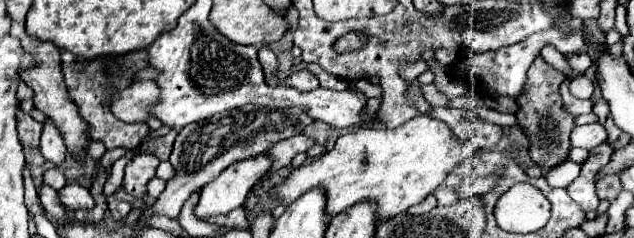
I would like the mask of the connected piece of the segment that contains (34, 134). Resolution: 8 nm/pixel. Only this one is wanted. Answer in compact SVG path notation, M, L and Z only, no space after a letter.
M19 110L19 114L17 114L17 118L19 118L17 130L19 130L19 138L21 138L23 146L33 146L33 148L39 148L43 124L35 122L29 114L25 114L25 112L21 112L21 110Z

